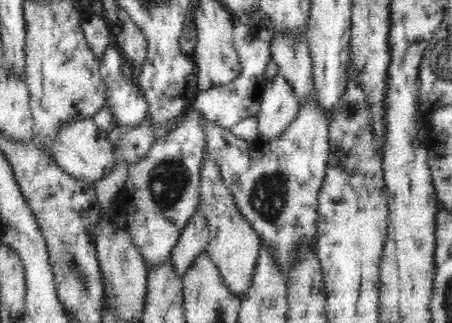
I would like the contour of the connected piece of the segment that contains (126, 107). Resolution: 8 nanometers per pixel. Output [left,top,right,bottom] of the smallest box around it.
[100,39,149,127]

